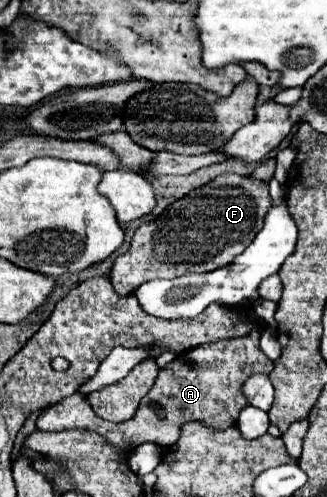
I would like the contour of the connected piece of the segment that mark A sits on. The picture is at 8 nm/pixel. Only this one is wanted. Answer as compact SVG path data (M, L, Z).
M254 330L248 336L234 340L218 340L202 344L194 350L182 352L166 368L160 370L154 388L142 398L138 412L132 420L114 424L94 414L90 402L82 394L72 394L60 404L50 406L36 418L36 428L44 432L62 432L74 428L88 428L104 436L108 442L124 452L134 452L144 442L172 446L180 438L180 428L186 422L200 422L216 430L226 430L236 424L242 408L248 406L242 386L246 378L258 372L270 372L274 362L260 350L260 332Z

